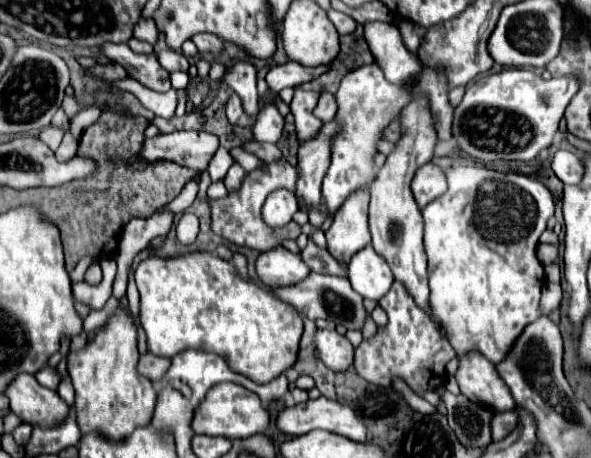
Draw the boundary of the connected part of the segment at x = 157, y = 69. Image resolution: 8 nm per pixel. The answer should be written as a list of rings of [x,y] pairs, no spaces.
[[[101,44],[99,50],[111,62],[121,64],[129,72],[129,76],[139,80],[143,86],[147,86],[155,92],[171,90],[169,72],[165,68],[161,68],[155,54],[137,54],[127,44]]]

